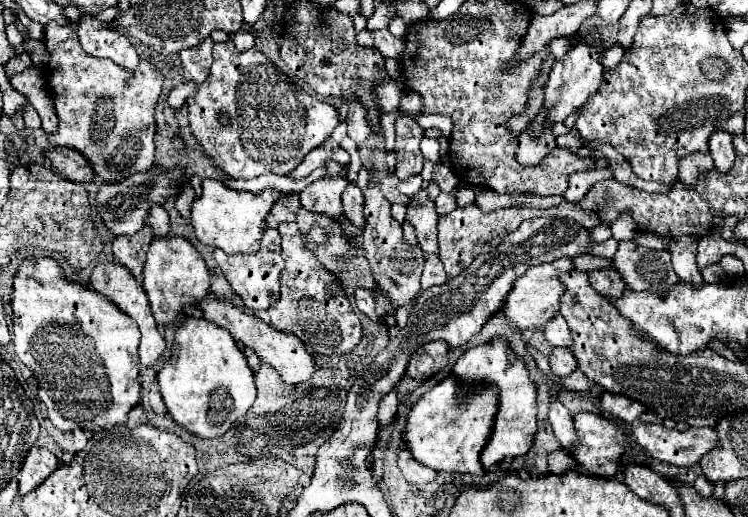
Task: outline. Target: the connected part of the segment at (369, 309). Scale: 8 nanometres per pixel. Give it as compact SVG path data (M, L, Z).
M358 288L356 290L356 304L360 308L360 312L364 312L370 320L374 322L380 322L380 324L386 324L384 316L376 314L376 304L374 304L374 298L370 294L370 290L364 290L364 288Z

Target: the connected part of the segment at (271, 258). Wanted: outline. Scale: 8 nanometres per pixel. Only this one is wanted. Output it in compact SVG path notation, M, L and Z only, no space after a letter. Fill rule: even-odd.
M268 228L266 232L264 232L264 238L262 238L262 246L260 246L260 250L256 252L256 254L248 254L254 256L237 256L224 254L222 250L214 250L214 258L216 258L216 264L220 266L220 270L222 270L222 274L226 276L226 280L230 282L230 286L232 286L232 290L234 290L234 294L236 296L240 296L242 300L244 300L244 306L246 308L250 308L250 310L266 310L274 300L278 300L278 296L280 296L280 272L284 270L284 260L282 260L282 256L280 256L280 234L278 234L278 230L276 228Z

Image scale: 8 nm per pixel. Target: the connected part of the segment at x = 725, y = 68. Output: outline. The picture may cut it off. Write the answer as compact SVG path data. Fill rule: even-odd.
M708 58L702 64L702 72L704 76L708 76L708 80L722 80L722 76L730 72L730 66L724 58Z

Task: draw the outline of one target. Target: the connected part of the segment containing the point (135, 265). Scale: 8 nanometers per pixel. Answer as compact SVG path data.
M144 226L140 232L132 236L116 236L112 242L112 252L116 262L120 262L124 268L130 270L132 276L140 276L146 260L146 246L153 241L153 234L148 226Z

